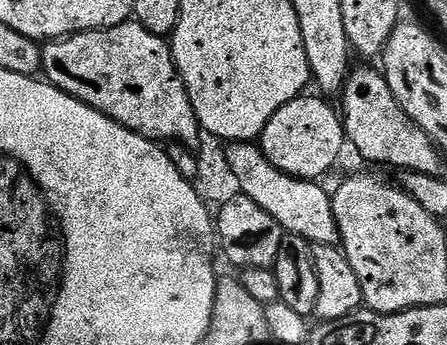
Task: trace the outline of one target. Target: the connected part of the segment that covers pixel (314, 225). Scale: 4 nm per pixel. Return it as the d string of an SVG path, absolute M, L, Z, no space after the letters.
M230 142L225 152L230 168L234 170L241 184L241 194L250 196L258 208L263 208L278 220L285 234L302 236L313 244L340 246L338 220L334 220L332 194L320 187L321 183L306 178L295 178L270 164L256 142Z

